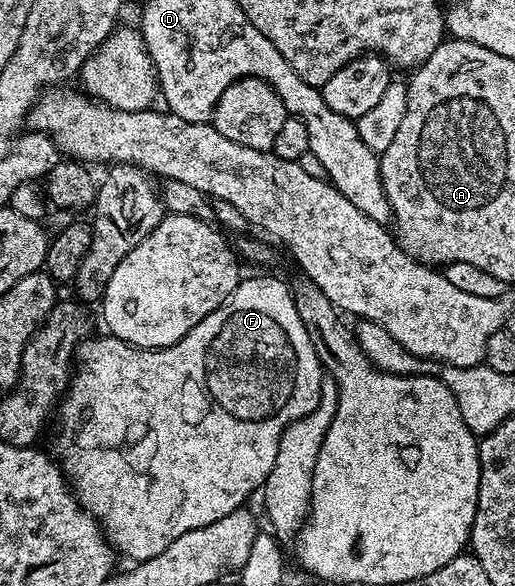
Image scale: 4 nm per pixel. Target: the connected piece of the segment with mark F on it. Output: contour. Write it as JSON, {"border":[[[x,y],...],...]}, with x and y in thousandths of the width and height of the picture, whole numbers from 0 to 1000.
{"border":[[[518,468],[507,469],[505,474],[474,473],[464,490],[419,529],[406,532],[406,539],[398,539],[390,553],[377,556],[355,578],[334,590],[311,597],[283,597],[233,577],[184,575],[163,577],[146,601],[142,637],[134,645],[130,669],[111,695],[115,735],[107,741],[105,773],[146,852],[200,899],[200,913],[208,916],[217,939],[237,951],[241,945],[243,951],[254,952],[256,961],[313,949],[313,942],[320,942],[320,935],[328,935],[328,928],[336,928],[344,915],[359,915],[359,908],[375,908],[375,901],[398,901],[398,894],[414,894],[414,887],[429,887],[445,881],[445,874],[466,869],[478,858],[472,855],[493,836],[497,841],[522,812],[538,785],[538,765],[546,758],[553,730],[608,703],[623,676],[631,633],[600,580],[600,567],[592,567],[592,553],[584,553],[584,539],[577,539],[567,490],[555,488],[542,474],[524,474]]]}

